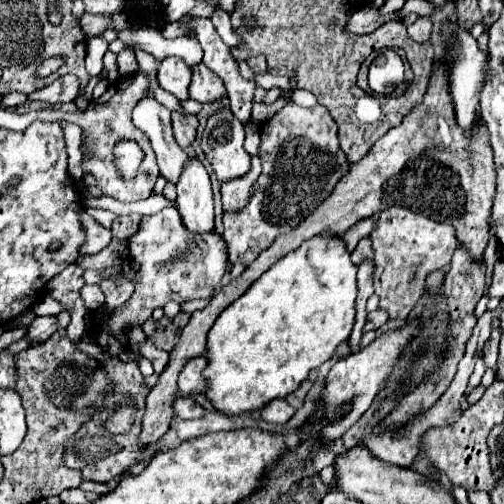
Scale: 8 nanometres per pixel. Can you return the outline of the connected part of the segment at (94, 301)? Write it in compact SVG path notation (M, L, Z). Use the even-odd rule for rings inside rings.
M84 285L84 289L80 293L82 293L82 299L84 299L88 311L96 311L104 305L104 291L98 285Z

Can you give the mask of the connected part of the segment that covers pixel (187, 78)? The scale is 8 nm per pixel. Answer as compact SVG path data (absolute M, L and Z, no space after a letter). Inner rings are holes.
M166 57L158 67L158 83L164 91L172 93L180 101L186 101L192 81L192 69L180 57Z

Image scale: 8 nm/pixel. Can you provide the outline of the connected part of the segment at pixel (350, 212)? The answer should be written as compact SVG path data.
M440 63L432 69L432 79L422 103L416 105L398 127L392 127L386 135L382 135L372 145L366 157L350 165L348 175L340 179L336 191L332 191L332 195L328 195L328 199L324 199L324 203L320 203L320 207L316 207L316 211L308 215L308 219L304 219L300 227L276 239L272 247L268 247L268 251L262 251L240 277L232 279L224 289L220 289L210 299L208 307L192 313L190 323L184 327L176 347L170 351L170 361L166 369L162 371L156 387L150 389L146 397L146 411L142 417L142 431L138 435L138 443L142 447L148 447L168 431L172 423L174 395L178 393L178 375L188 359L206 355L206 335L218 315L230 303L234 303L256 279L260 279L276 261L300 247L302 241L322 233L342 235L360 219L378 215L380 211L396 205L406 207L412 213L430 217L434 221L450 223L456 229L458 243L474 259L482 261L484 249L488 245L488 217L492 211L494 193L496 171L492 161L492 147L488 143L488 129L482 121L478 121L476 127L472 127L472 131L466 135L456 123L452 97L448 91L448 67Z

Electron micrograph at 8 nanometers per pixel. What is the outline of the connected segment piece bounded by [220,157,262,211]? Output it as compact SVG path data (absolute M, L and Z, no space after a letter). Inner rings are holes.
M252 157L252 169L248 175L234 179L234 181L228 181L228 183L222 183L220 191L222 191L224 211L240 211L248 205L248 199L252 197L252 191L254 191L254 185L256 185L260 171L262 171L260 159Z

